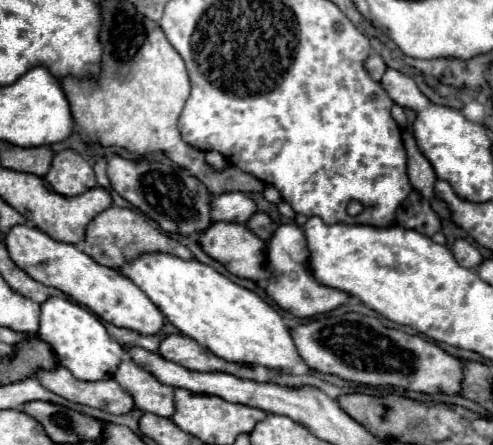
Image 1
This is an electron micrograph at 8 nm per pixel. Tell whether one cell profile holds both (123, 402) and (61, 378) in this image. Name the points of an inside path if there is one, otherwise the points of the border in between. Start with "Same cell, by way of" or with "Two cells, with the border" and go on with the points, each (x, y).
Same cell, by way of (98, 395)

